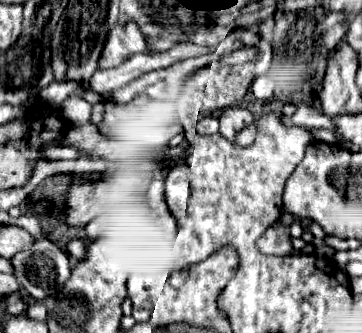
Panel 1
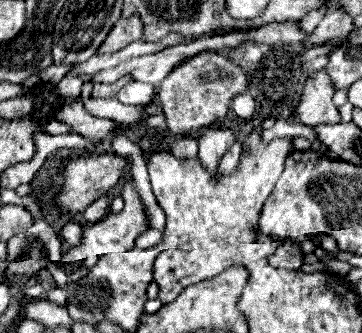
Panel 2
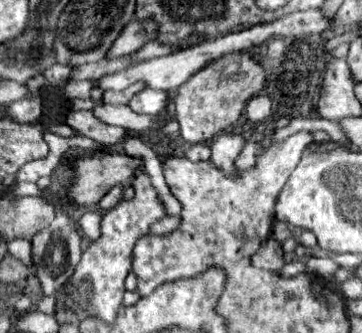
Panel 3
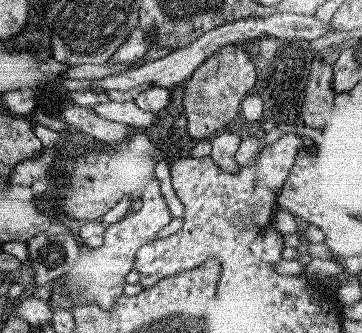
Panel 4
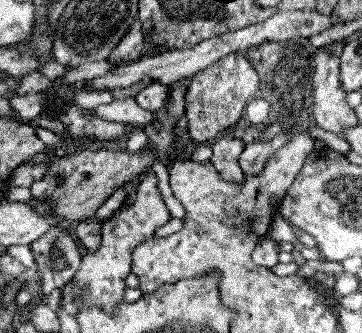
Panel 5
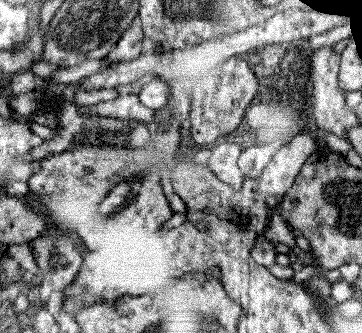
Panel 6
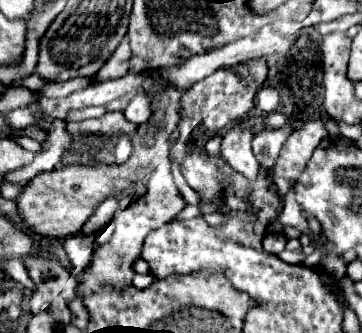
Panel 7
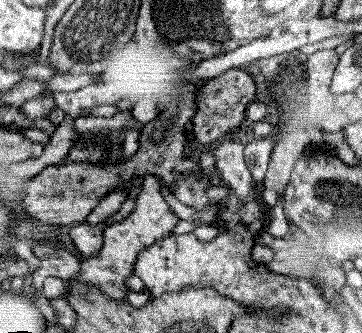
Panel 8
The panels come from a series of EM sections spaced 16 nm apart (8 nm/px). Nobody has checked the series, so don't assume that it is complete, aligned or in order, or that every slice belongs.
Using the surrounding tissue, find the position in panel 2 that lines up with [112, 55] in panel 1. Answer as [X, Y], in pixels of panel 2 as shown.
[112, 41]

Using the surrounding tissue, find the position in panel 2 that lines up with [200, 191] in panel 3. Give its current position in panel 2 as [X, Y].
[183, 198]

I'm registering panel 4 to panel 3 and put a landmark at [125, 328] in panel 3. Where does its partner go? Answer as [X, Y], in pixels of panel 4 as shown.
[125, 318]

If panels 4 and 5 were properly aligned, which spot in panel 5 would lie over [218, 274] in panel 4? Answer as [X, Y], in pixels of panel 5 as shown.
[220, 281]

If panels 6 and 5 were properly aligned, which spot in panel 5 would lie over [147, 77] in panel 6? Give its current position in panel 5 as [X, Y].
[144, 80]

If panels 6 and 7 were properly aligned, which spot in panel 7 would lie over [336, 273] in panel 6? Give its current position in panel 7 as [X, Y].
[351, 253]

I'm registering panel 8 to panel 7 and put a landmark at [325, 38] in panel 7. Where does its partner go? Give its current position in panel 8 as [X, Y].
[311, 57]

